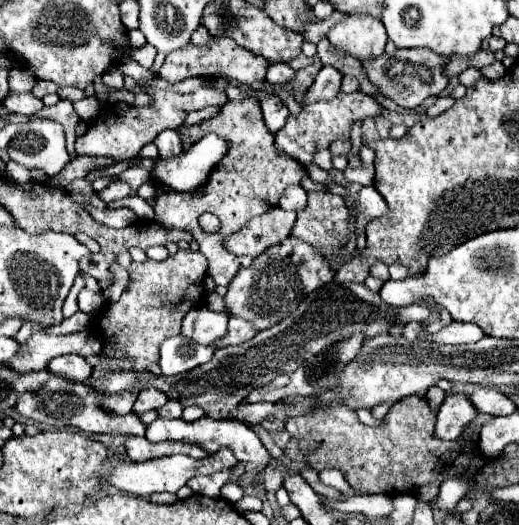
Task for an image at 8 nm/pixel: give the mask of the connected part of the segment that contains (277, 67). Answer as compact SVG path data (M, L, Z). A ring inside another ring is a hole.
M279 62L279 64L271 64L269 72L267 72L267 82L271 84L287 84L295 80L295 70L287 64L287 62Z

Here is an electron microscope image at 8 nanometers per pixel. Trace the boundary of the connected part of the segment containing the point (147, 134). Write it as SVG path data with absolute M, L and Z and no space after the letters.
M157 77L151 80L149 94L153 98L151 106L129 106L129 108L109 108L103 110L97 120L93 122L93 126L75 140L75 152L87 154L87 156L113 156L113 158L137 158L139 150L147 144L153 142L155 136L167 128L179 128L189 110L201 110L207 106L223 106L227 102L227 94L219 92L211 86L203 86L191 94L179 94L174 90L172 84Z

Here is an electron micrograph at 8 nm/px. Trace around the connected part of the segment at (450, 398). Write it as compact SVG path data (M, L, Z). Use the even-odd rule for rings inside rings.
M447 394L437 416L437 436L441 440L457 440L463 432L463 426L467 426L477 414L479 412L467 394Z

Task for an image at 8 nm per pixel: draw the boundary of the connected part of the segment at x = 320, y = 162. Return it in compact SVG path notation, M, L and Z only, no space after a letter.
M329 149L319 150L313 159L313 162L317 164L320 168L329 171L332 169L332 156Z

